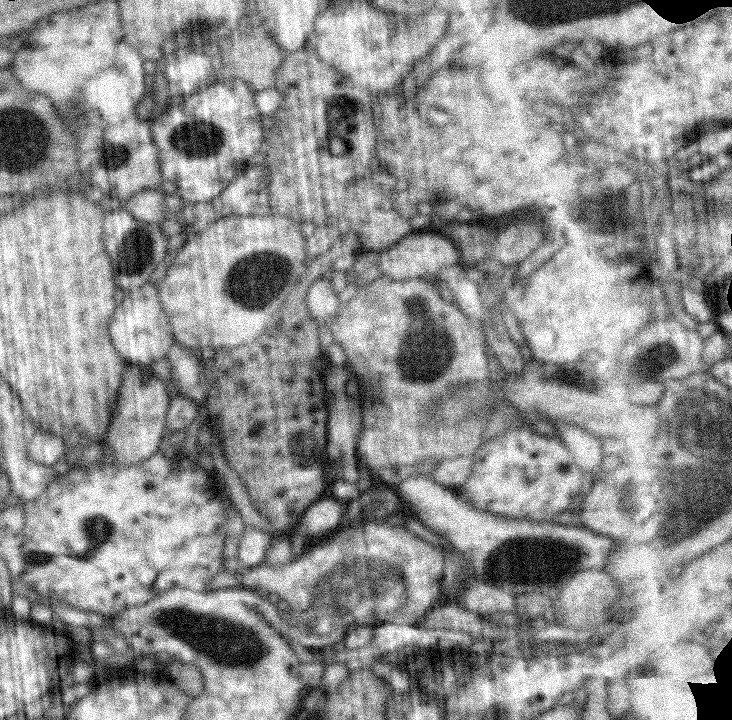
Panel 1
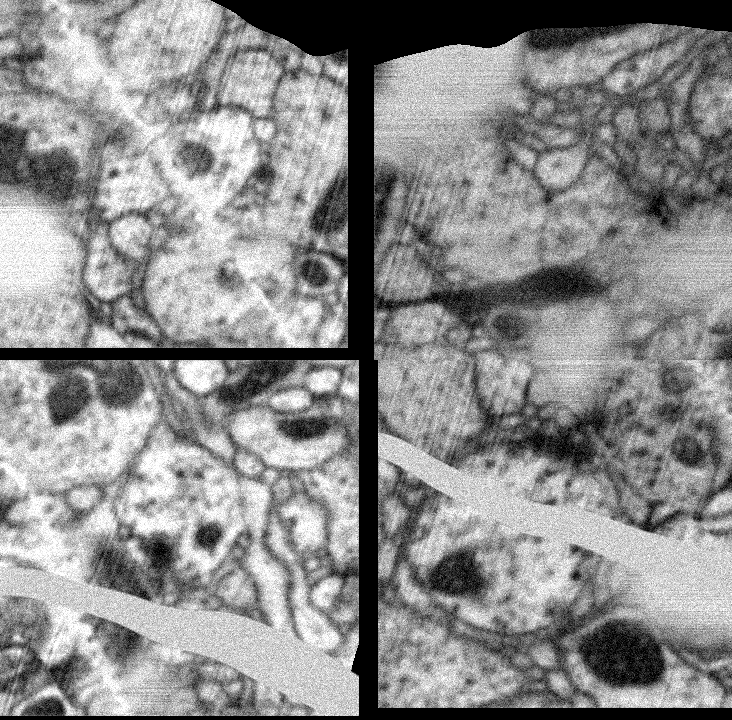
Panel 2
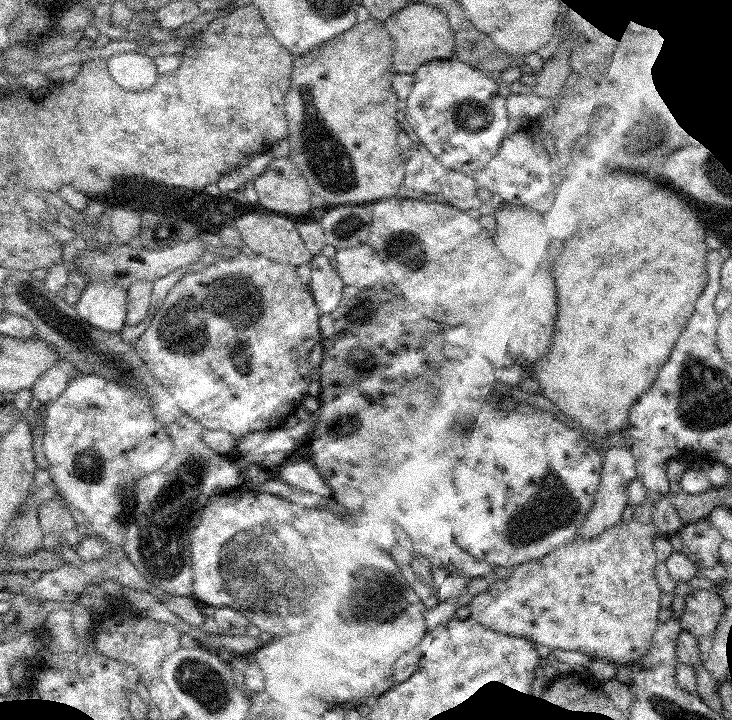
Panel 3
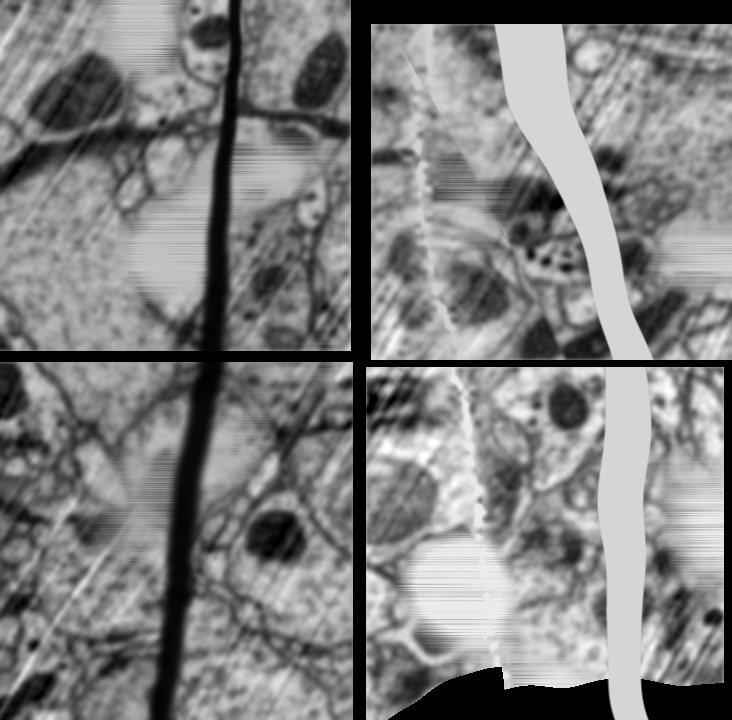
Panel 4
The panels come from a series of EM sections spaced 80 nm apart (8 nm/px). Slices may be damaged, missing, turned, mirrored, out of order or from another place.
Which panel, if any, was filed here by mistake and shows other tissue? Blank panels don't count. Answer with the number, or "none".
none

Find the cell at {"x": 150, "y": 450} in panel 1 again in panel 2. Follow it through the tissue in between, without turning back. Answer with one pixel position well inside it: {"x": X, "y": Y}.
{"x": 503, "y": 370}

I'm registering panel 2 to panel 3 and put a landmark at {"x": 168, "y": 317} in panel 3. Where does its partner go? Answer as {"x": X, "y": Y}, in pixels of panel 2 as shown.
{"x": 133, "y": 378}

